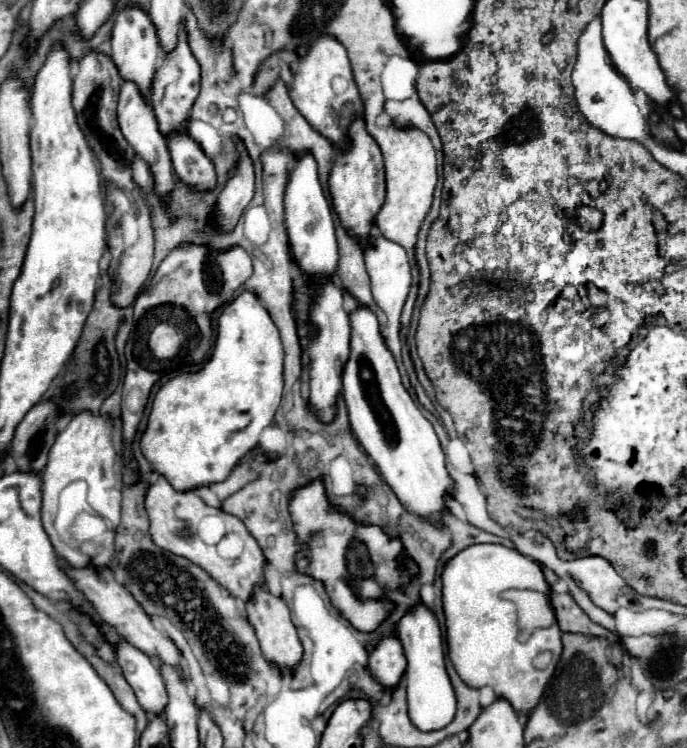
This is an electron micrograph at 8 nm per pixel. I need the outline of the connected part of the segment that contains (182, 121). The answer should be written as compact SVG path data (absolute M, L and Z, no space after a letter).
M180 32L174 52L168 52L164 56L164 64L154 76L152 98L150 98L150 106L152 106L154 116L158 120L158 128L166 138L170 134L186 134L188 132L192 104L194 104L198 92L200 92L200 66L190 52L186 32Z

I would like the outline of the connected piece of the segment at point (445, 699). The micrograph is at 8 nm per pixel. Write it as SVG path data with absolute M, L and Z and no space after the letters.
M422 602L410 606L404 616L398 622L398 636L404 644L406 652L406 686L408 686L408 712L410 720L414 722L416 728L430 732L430 730L440 730L450 720L454 718L456 712L456 696L454 688L450 684L450 678L446 674L444 666L444 652L442 652L442 638L440 638L440 628L430 612L428 606Z

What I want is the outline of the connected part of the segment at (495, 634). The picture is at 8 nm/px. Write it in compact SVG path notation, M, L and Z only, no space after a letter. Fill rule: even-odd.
M474 544L452 556L444 564L440 578L448 656L458 676L472 688L490 686L496 696L506 696L518 712L528 714L542 698L546 682L550 680L562 652L554 650L554 626L550 624L540 624L530 636L522 634L518 630L517 606L512 600L502 598L502 592L508 588L528 588L550 594L542 568L514 548L500 544ZM522 636L526 636L526 640ZM546 650L552 654L550 664L544 670L534 668L532 660Z

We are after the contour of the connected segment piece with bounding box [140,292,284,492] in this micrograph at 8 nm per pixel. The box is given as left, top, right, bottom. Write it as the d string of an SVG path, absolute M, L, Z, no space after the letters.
M242 292L236 300L226 304L218 316L216 344L208 364L194 374L178 374L168 380L152 402L140 450L154 470L162 474L178 492L190 492L200 486L226 480L242 456L258 446L262 430L274 420L274 412L282 396L282 356L278 328L274 328L274 322L258 296Z

